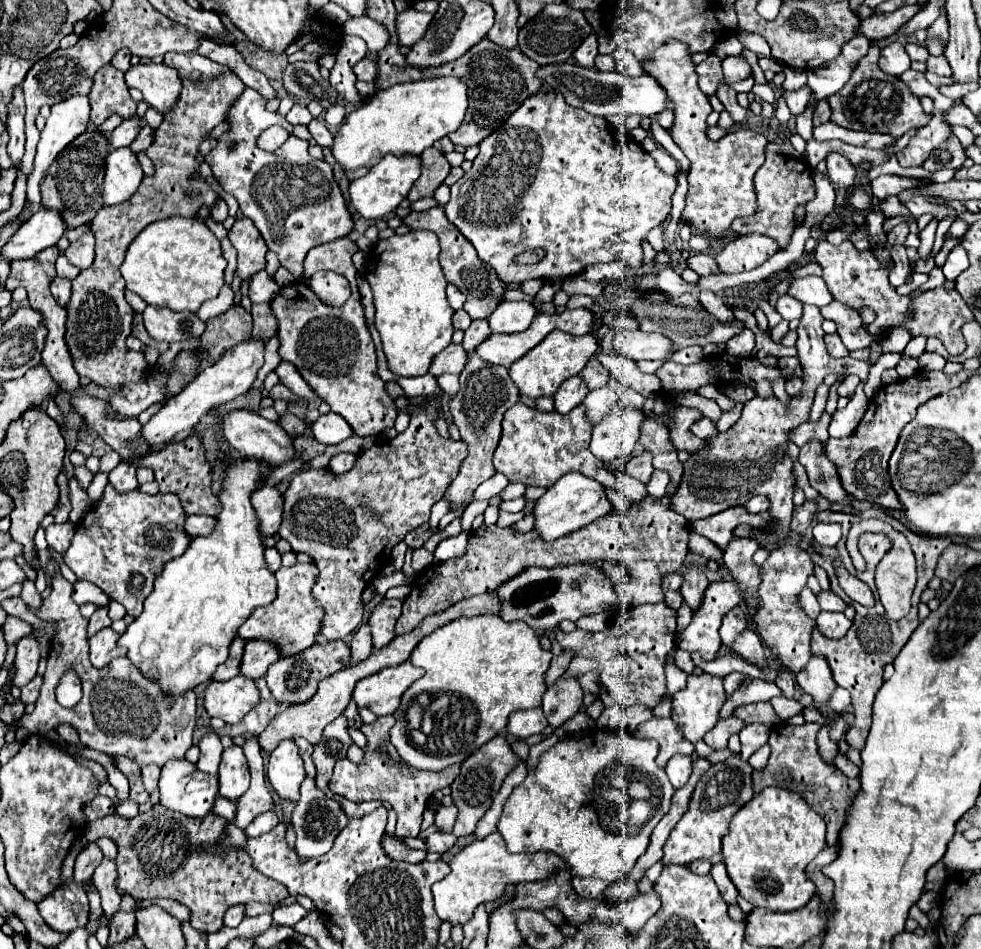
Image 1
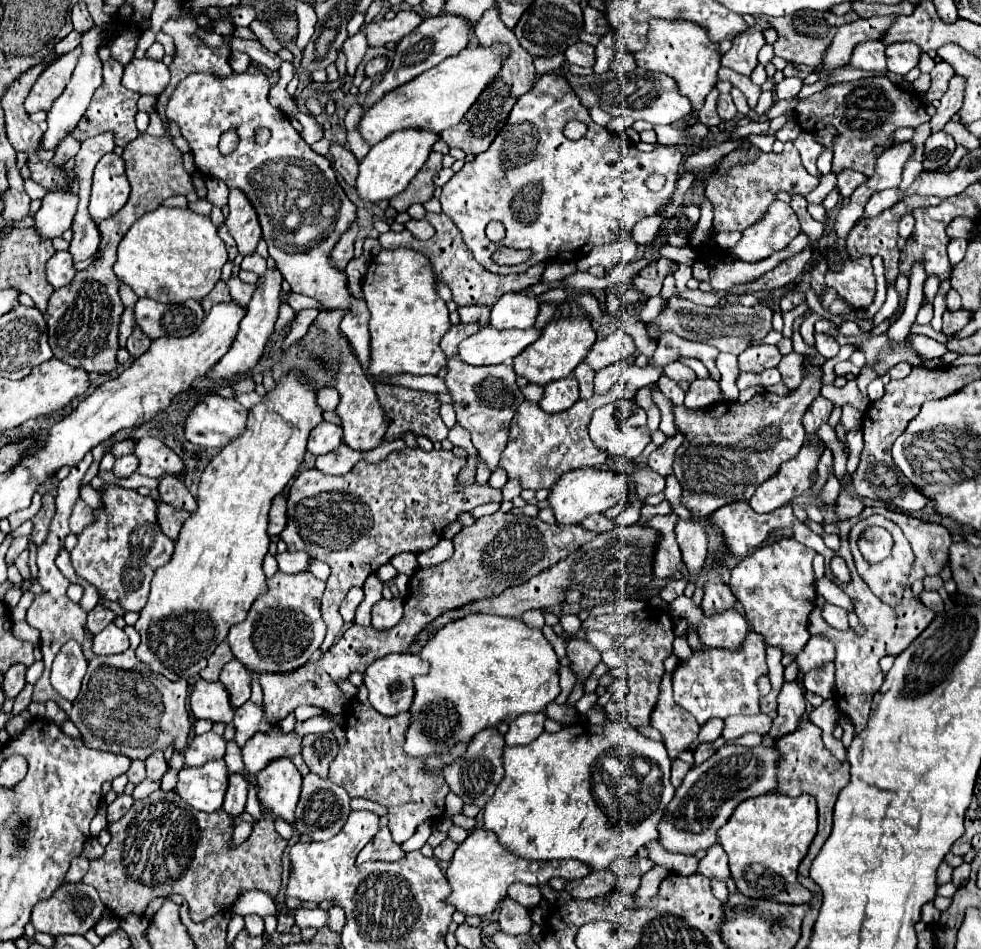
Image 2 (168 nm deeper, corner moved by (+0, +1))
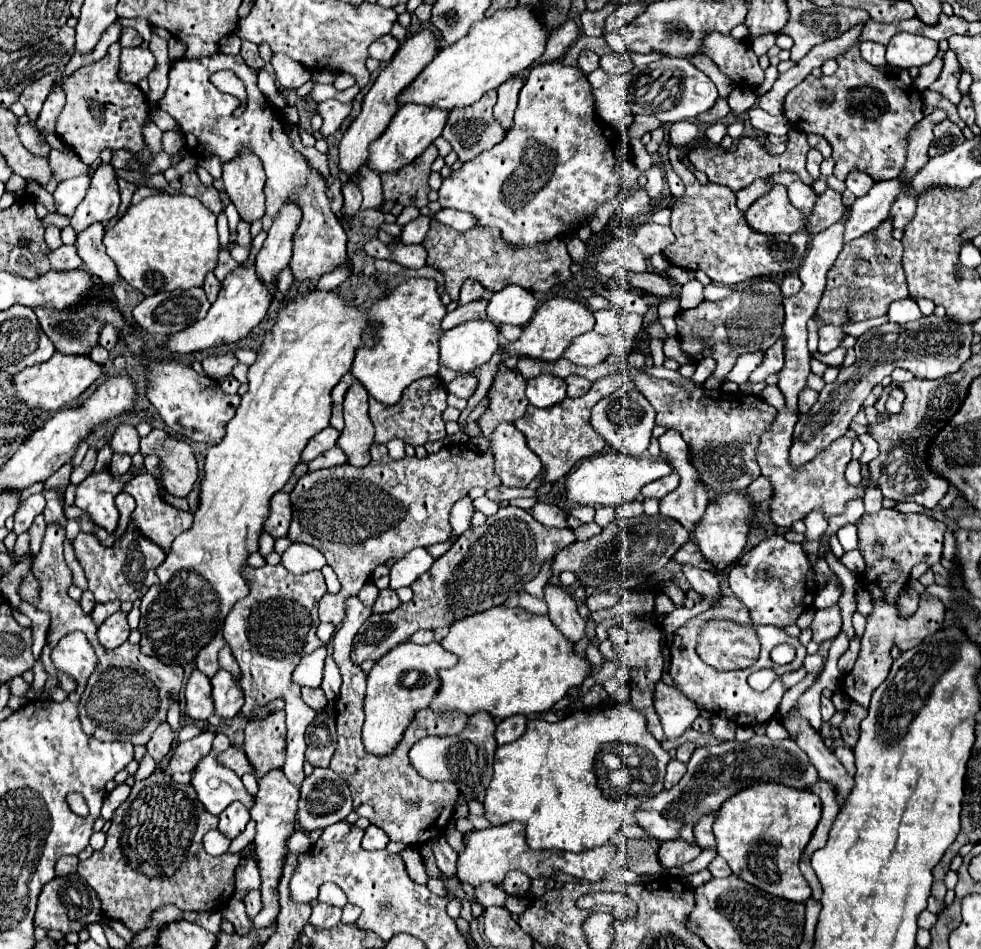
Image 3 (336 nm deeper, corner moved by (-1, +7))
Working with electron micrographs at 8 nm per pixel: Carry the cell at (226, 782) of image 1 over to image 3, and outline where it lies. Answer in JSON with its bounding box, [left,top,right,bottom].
[218,802,250,838]

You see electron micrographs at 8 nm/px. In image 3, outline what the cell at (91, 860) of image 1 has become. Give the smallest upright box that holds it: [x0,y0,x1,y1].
[56,856,80,876]

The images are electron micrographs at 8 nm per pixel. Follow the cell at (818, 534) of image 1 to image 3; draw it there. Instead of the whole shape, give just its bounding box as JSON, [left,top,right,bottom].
[838,526,858,552]

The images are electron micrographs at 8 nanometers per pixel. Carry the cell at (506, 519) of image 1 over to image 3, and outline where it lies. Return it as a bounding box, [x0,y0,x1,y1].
[530,502,568,528]

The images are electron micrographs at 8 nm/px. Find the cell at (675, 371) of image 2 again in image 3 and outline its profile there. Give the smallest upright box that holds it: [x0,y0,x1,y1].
[664,338,698,364]

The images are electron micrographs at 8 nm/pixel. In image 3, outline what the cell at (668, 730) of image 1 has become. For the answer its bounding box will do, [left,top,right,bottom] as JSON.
[654,680,700,740]

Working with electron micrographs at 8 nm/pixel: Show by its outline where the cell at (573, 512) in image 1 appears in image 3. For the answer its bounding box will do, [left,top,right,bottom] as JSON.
[566,452,670,506]

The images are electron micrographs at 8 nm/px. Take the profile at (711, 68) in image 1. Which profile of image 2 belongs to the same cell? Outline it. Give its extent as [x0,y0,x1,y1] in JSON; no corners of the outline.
[697,88,721,128]

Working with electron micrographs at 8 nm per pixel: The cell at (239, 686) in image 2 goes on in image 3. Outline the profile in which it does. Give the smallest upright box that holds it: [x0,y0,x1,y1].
[212,668,244,720]

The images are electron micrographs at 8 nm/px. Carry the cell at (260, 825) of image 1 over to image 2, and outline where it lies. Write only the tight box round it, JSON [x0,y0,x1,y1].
[245,782,261,818]

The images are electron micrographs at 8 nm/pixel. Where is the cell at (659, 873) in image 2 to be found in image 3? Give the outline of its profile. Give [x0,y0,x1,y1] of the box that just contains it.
[658,840,700,872]

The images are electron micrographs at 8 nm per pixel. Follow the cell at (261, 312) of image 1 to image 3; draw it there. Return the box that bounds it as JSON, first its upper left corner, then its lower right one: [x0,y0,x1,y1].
[214,250,240,282]

